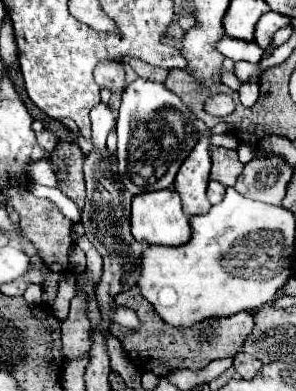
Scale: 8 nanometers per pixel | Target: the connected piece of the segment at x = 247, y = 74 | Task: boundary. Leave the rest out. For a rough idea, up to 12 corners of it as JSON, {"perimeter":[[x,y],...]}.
{"perimeter":[[238,62],[234,74],[242,82],[260,82],[258,64]]}

